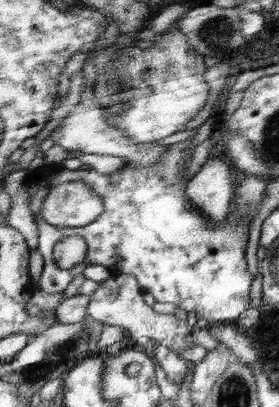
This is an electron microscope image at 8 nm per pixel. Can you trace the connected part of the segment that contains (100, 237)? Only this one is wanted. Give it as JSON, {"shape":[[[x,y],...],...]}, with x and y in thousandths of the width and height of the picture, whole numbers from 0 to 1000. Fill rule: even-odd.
{"shape":[[[685,322],[677,342],[595,359],[599,369],[584,386],[538,408],[480,413],[480,408],[437,408],[412,425],[369,428],[341,415],[226,415],[208,423],[204,435],[183,437],[186,450],[151,442],[129,445],[100,457],[108,469],[108,514],[136,555],[136,609],[133,619],[154,631],[158,668],[143,678],[143,693],[129,705],[172,722],[222,720],[251,693],[312,658],[323,649],[358,649],[394,663],[398,676],[466,673],[495,693],[502,710],[520,720],[538,720],[556,732],[556,742],[609,742],[638,757],[695,769],[710,781],[735,781],[749,791],[789,791],[832,796],[867,767],[896,762],[896,693],[903,678],[889,666],[882,641],[882,612],[892,590],[889,528],[882,516],[853,523],[839,543],[824,536],[803,538],[767,558],[710,509],[681,499],[667,479],[667,442],[659,442],[659,408],[674,408],[674,359],[692,346],[699,324]],[[226,447],[297,447],[319,457],[373,496],[373,523],[315,555],[287,560],[208,558],[172,550],[147,536],[151,501],[165,479],[183,469],[190,450]],[[280,577],[308,592],[308,634],[265,658],[222,663],[201,639],[194,639],[190,612],[215,587],[237,580]]]}

